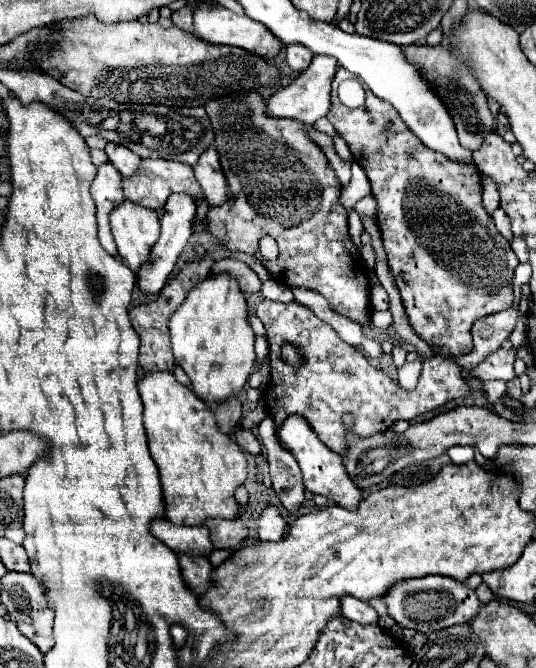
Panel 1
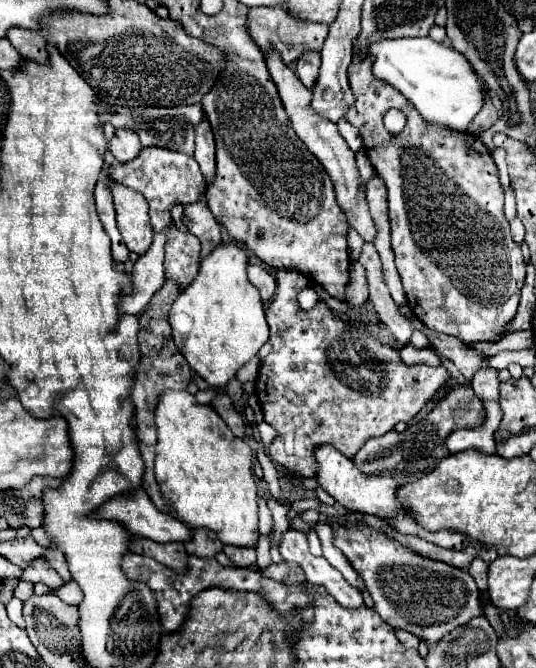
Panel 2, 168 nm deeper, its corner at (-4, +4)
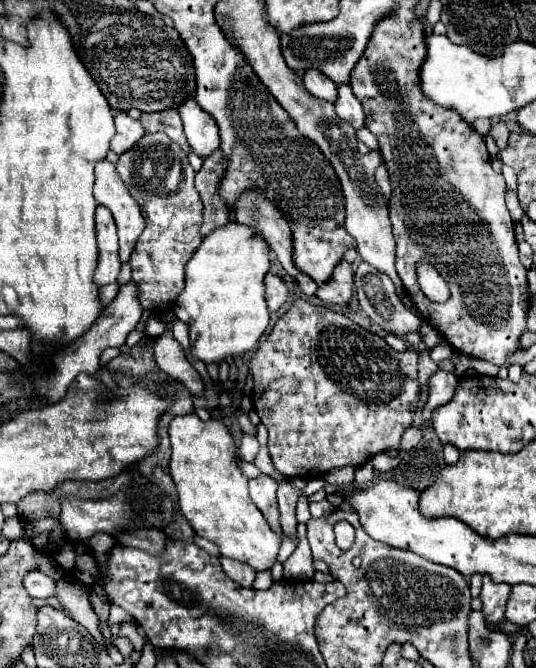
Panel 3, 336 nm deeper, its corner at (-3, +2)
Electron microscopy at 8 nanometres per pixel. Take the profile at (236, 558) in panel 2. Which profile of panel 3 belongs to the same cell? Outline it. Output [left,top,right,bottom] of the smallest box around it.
[220,556,256,586]

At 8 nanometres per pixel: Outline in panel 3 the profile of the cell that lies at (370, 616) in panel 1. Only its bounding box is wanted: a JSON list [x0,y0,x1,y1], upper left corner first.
[250,476,282,536]

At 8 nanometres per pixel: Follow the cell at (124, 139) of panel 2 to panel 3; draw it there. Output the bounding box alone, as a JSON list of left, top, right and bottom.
[110,112,144,156]

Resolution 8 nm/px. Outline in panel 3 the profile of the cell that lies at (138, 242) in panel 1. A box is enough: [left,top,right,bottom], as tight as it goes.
[94,160,146,262]

